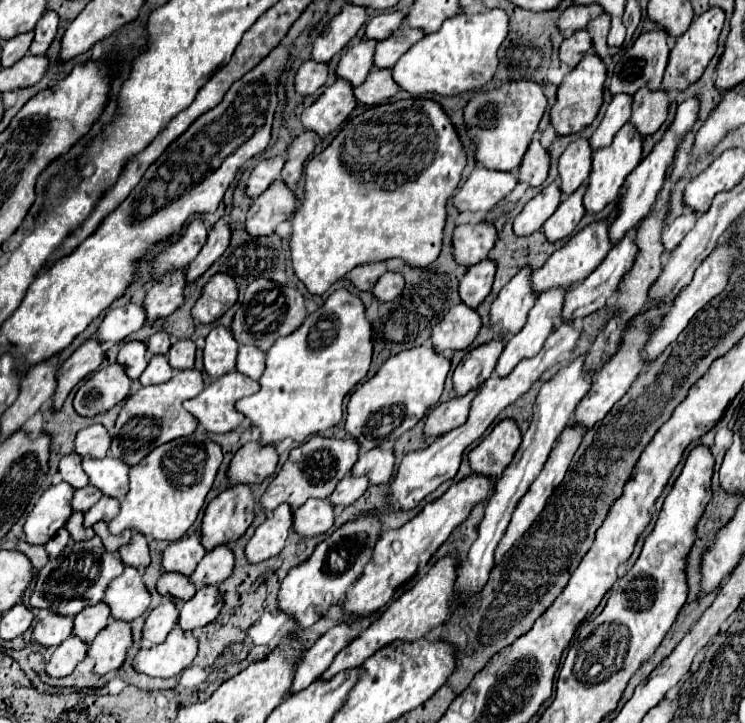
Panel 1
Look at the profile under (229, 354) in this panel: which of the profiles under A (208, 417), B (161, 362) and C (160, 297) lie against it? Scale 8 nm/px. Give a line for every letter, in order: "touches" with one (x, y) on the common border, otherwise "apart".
A: touches (225, 373)
B: apart
C: apart

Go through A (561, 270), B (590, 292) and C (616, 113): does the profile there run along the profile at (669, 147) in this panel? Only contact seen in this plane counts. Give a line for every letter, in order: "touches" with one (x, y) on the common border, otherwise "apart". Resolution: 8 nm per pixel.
A: touches (609, 233)
B: touches (624, 234)
C: apart

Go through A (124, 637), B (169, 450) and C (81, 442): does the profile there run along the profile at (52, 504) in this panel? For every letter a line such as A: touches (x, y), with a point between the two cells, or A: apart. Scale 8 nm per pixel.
A: apart
B: apart
C: apart

